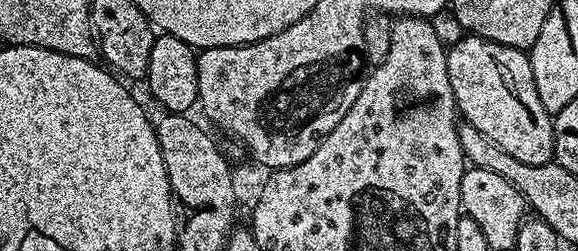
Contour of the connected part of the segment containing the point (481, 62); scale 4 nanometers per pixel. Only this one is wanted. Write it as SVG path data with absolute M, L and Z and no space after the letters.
M467 35L447 49L447 70L458 116L466 124L477 127L481 135L489 135L501 151L509 151L509 155L521 159L521 163L540 165L553 160L553 117L541 107L537 83L533 83L531 58L524 50Z

